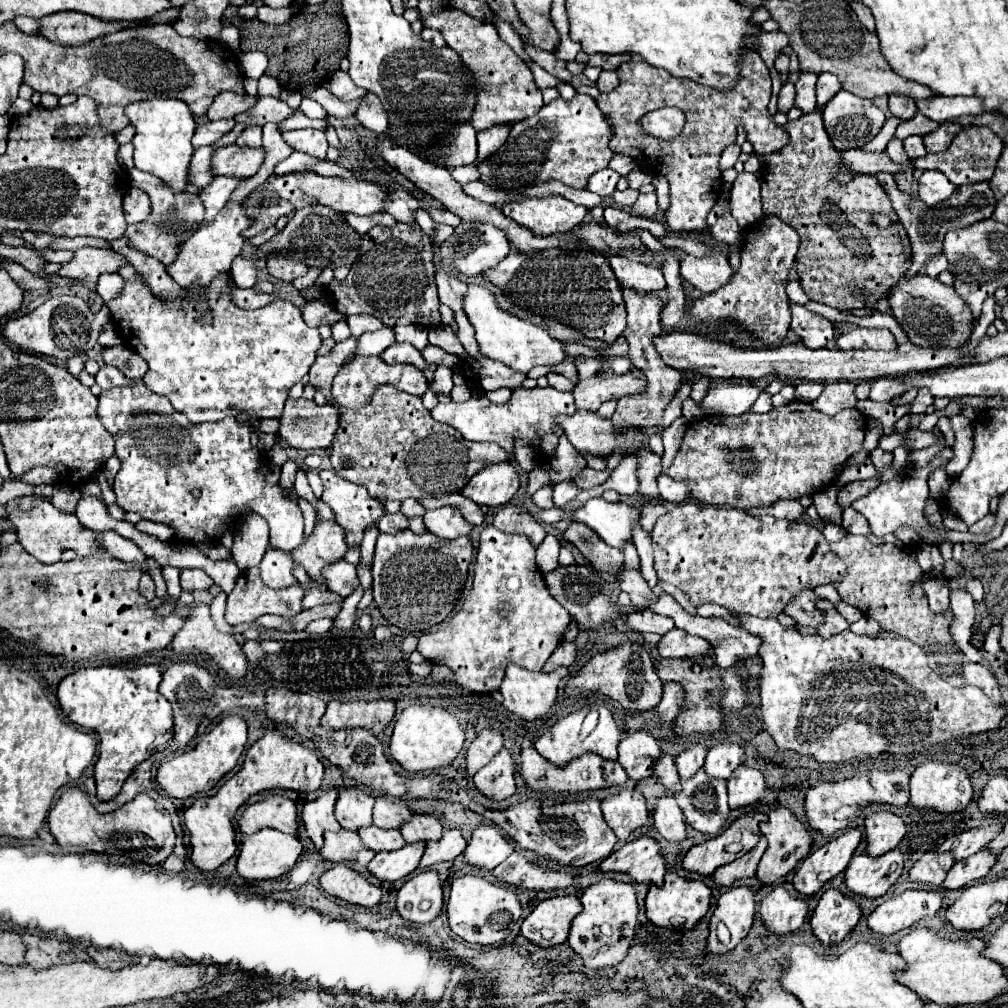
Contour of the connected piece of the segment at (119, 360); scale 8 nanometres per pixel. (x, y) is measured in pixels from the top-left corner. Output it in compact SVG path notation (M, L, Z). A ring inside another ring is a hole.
M124 344L104 348L102 360L104 360L104 364L110 364L110 366L116 366L118 370L122 370L128 378L140 380L144 376L144 372L146 372L144 360Z

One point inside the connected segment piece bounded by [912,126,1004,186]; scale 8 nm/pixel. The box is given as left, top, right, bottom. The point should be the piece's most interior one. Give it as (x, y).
(972, 156)

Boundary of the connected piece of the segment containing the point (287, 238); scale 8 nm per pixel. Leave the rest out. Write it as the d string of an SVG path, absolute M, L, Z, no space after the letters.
M310 206L296 210L282 232L278 232L272 240L256 248L254 258L260 260L268 258L270 254L282 254L286 258L304 262L308 268L316 266L320 270L324 268L334 270L338 266L354 264L354 260L358 258L358 250L360 250L360 234L344 220L340 212L328 206Z

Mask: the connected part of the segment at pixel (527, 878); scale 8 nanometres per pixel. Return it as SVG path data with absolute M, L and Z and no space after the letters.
M510 854L502 864L492 870L492 876L500 882L522 890L566 890L574 886L574 880L566 872L552 872L528 862L522 854Z

